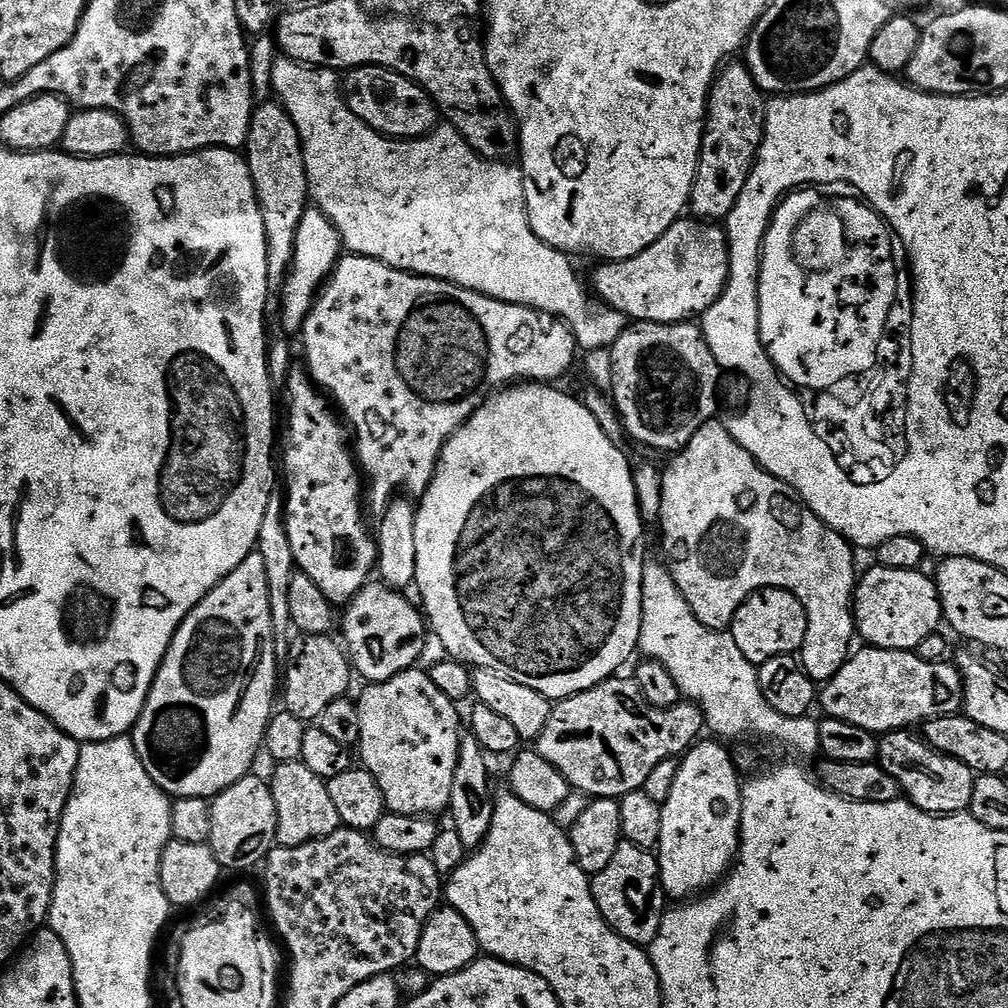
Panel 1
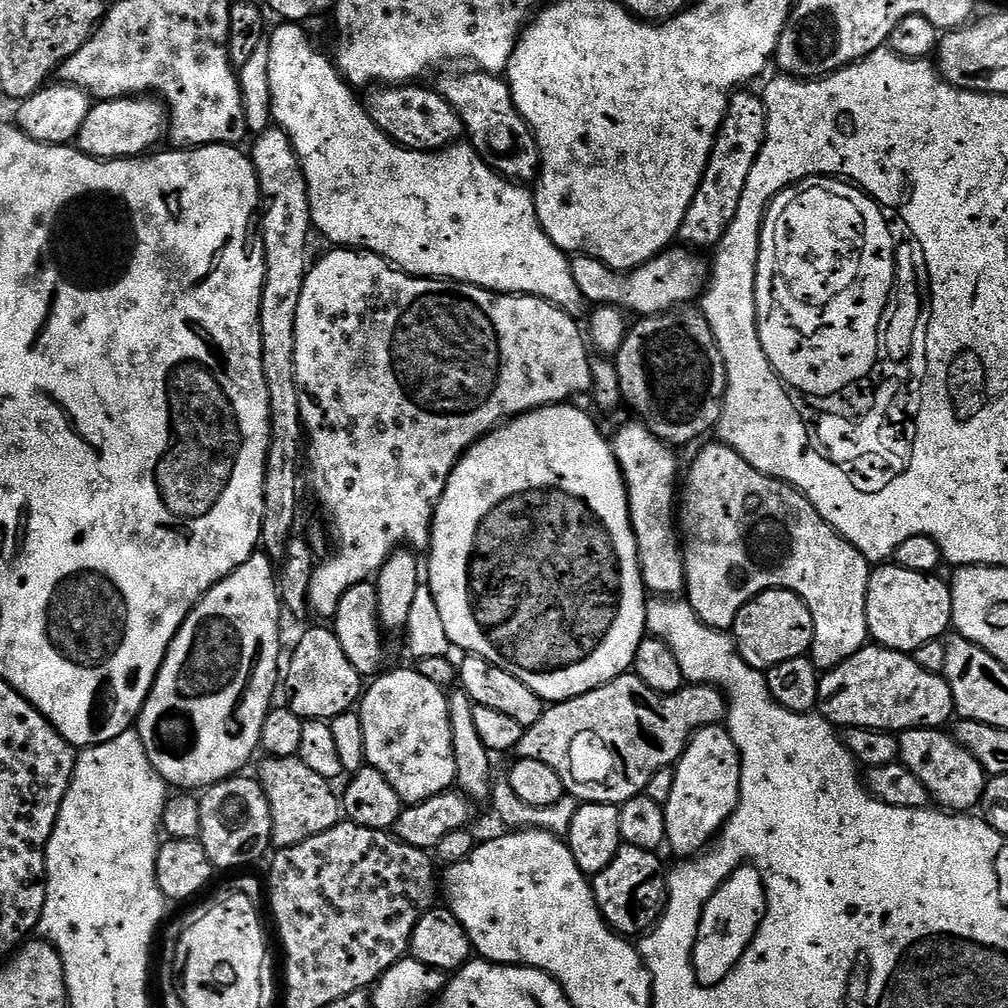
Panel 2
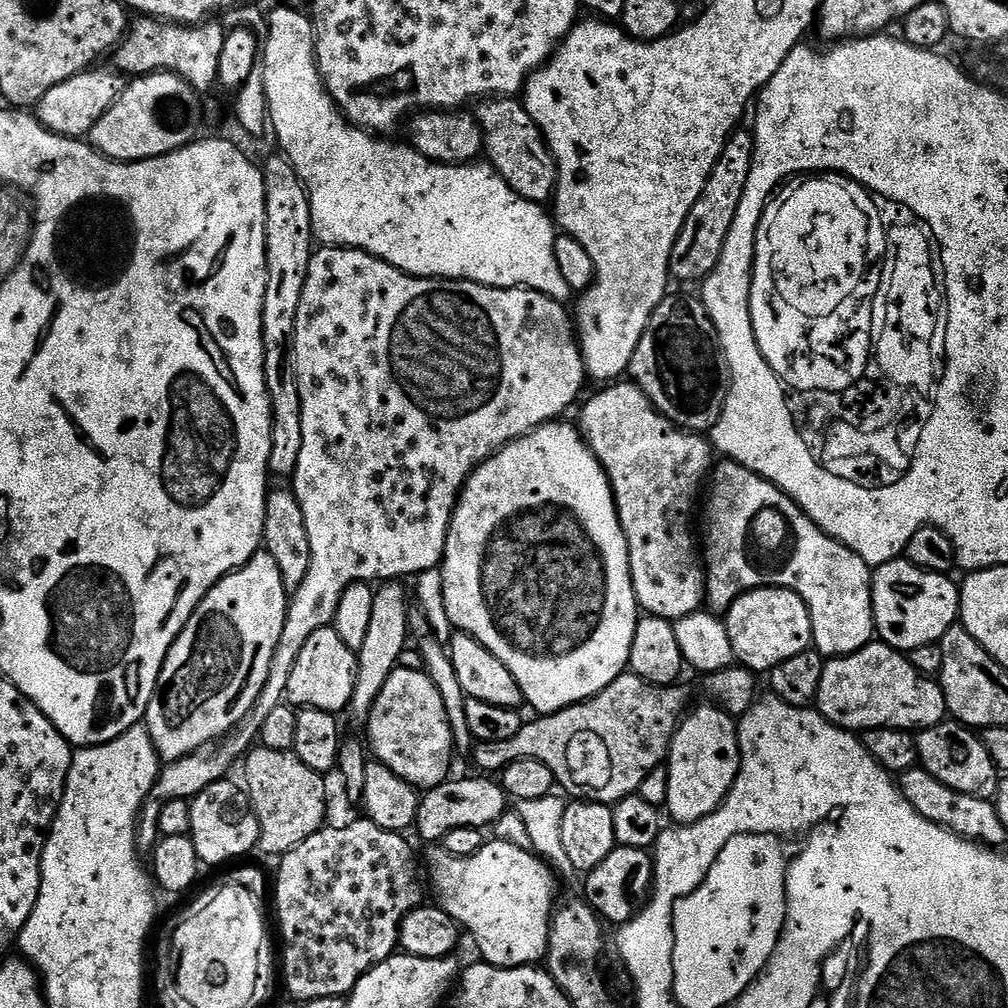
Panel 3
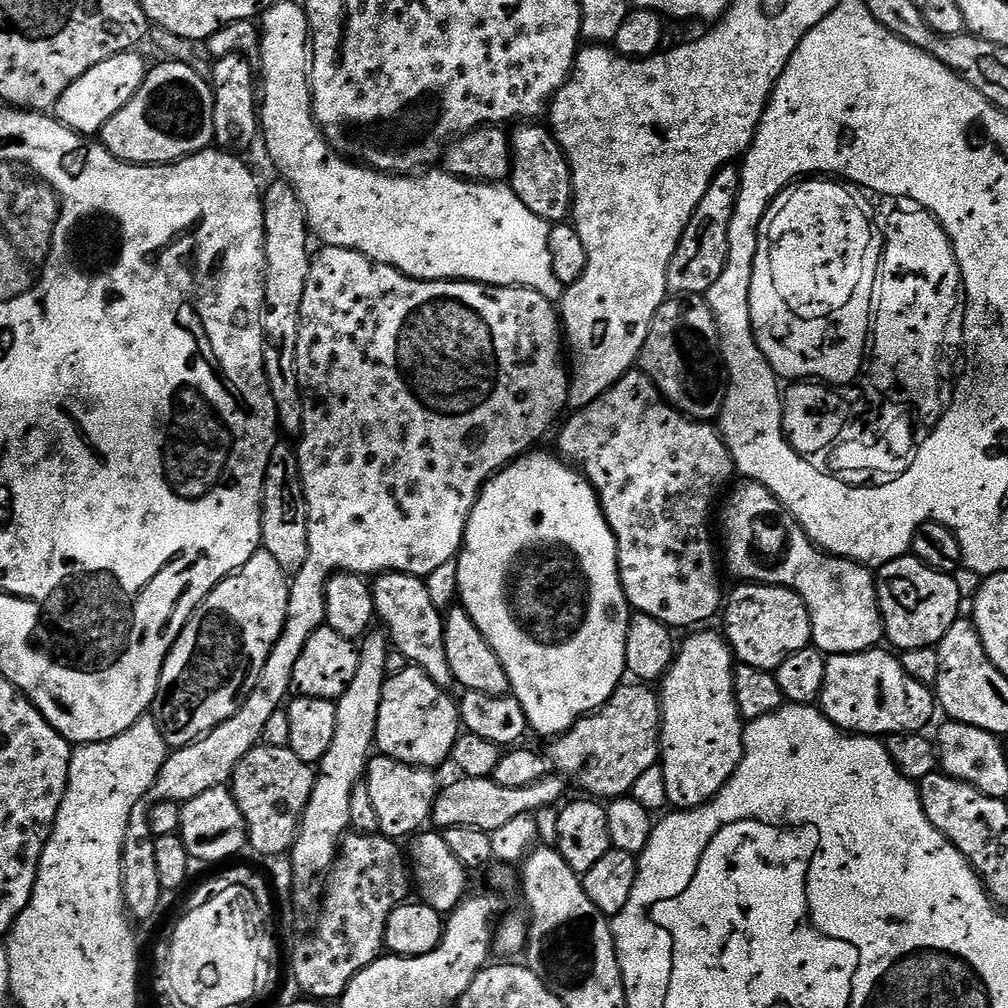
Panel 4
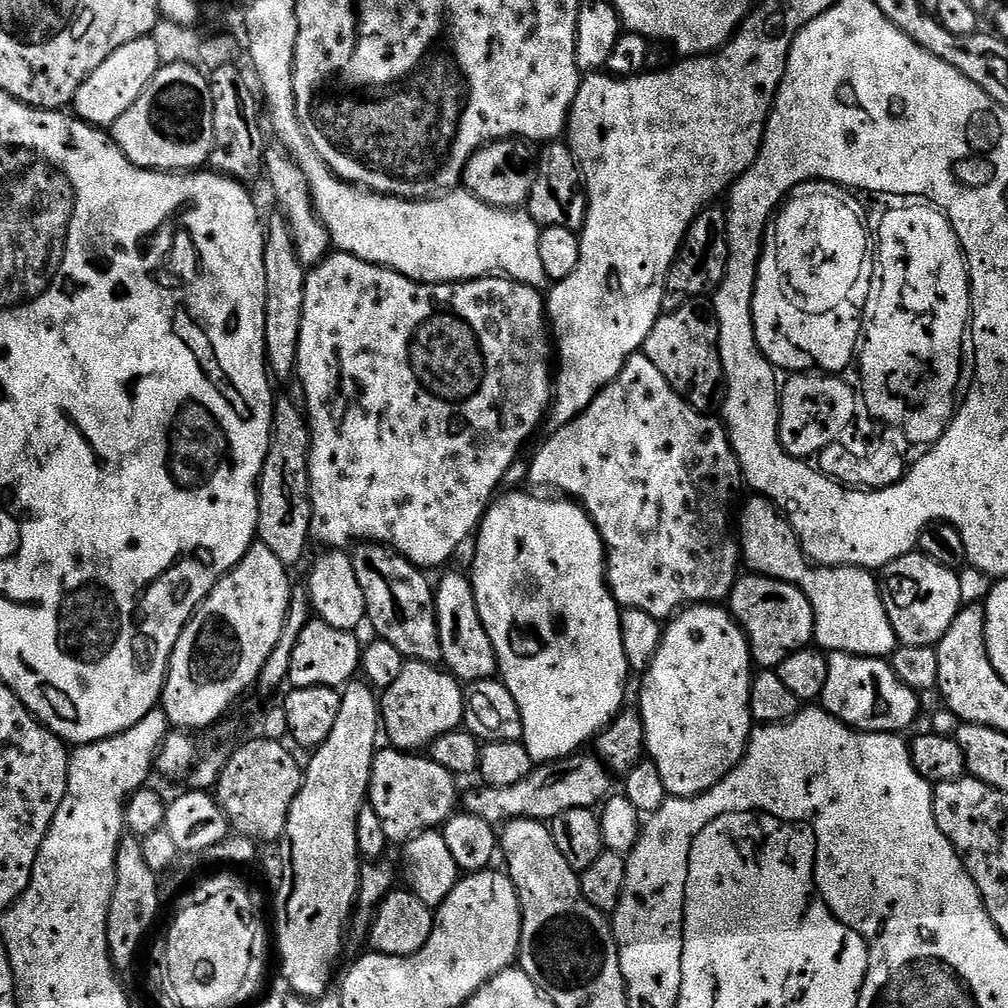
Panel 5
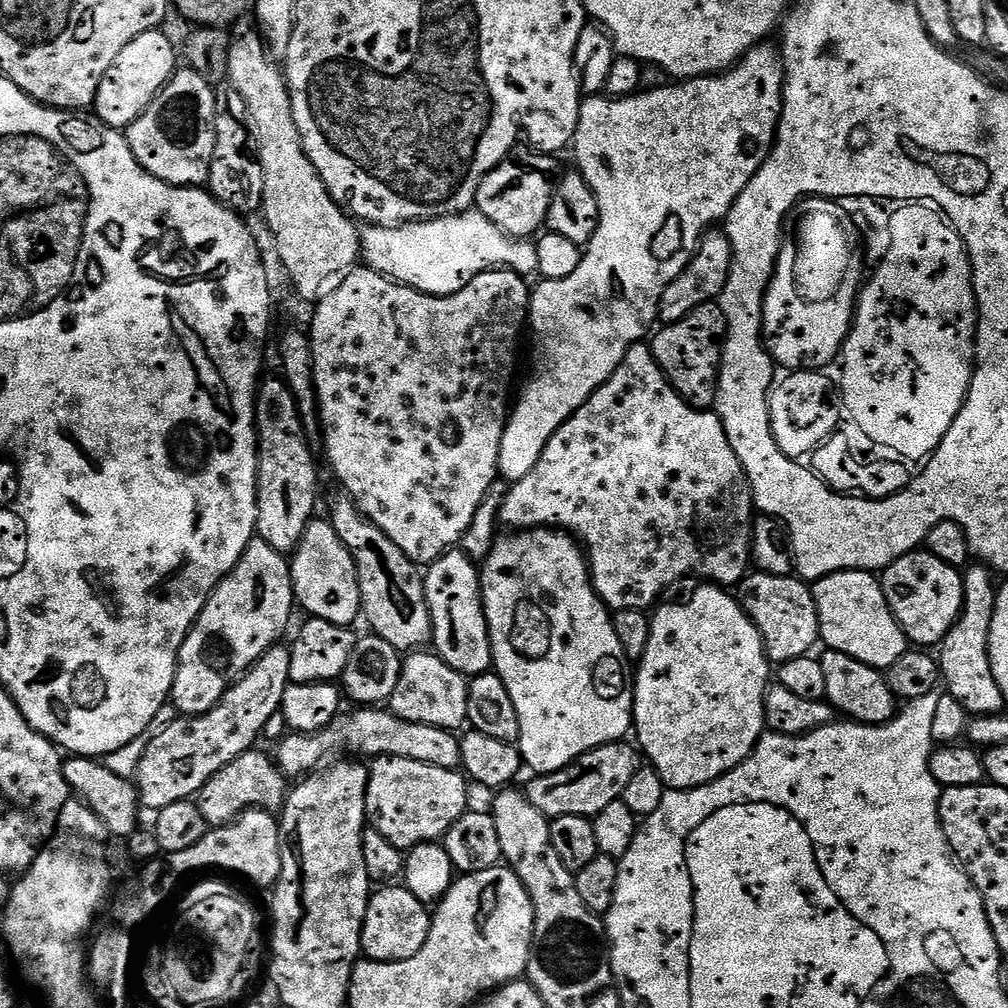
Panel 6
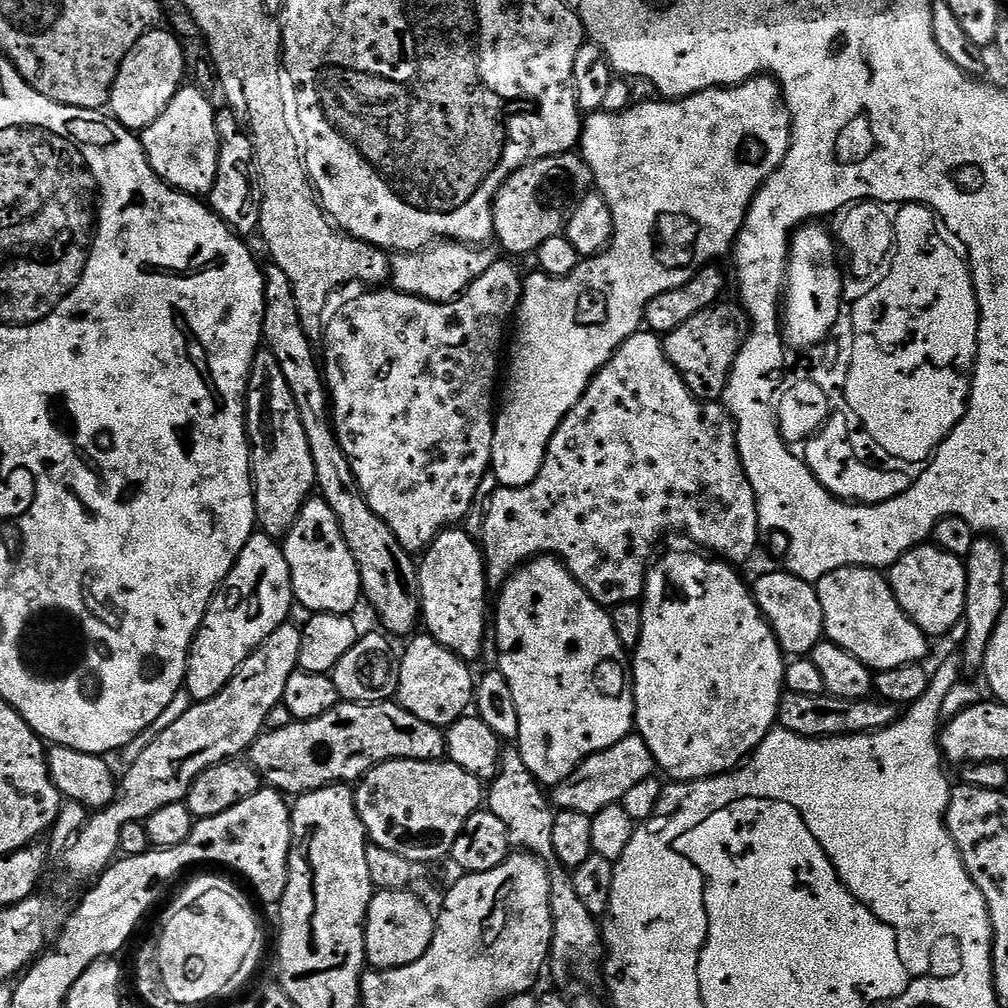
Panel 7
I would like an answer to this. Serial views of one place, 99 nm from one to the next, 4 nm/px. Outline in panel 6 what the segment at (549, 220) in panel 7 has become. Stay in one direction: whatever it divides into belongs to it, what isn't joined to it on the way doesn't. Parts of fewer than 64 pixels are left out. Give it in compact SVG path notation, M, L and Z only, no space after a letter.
M528 150L525 156L516 154L503 160L494 166L494 170L490 170L490 174L486 174L486 178L482 178L476 195L475 211L490 218L490 222L494 222L494 226L498 226L508 236L535 237L545 227L544 219L550 210L552 192L558 183L557 177L552 177L552 160L551 155L537 154L532 150Z

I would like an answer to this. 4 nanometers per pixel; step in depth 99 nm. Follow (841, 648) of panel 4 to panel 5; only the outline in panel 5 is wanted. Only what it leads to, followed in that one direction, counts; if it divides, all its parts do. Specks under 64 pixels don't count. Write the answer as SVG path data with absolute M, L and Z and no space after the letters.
M756 494L753 500L744 508L744 513L738 516L738 539L742 549L742 560L748 564L753 573L769 576L775 580L794 582L803 590L810 602L816 623L815 643L828 652L849 652L852 656L875 656L877 658L891 657L898 647L894 634L894 626L890 626L890 618L886 614L886 606L880 597L880 586L877 577L871 571L847 566L817 566L804 554L804 547L796 531L792 529L787 519L763 496Z

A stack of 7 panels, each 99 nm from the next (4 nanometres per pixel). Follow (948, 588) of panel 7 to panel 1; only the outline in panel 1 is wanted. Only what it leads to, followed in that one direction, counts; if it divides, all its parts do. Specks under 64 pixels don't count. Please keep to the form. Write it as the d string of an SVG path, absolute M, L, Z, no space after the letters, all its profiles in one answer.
M872 566L872 569L868 573L861 575L859 577L858 583L856 585L856 595L854 597L854 615L856 617L856 630L859 639L864 639L863 643L865 645L874 648L893 648L899 652L907 652L909 650L914 650L922 642L922 638L933 635L937 631L936 628L939 624L942 624L942 613L940 611L940 595L936 589L936 581L931 575L923 576L923 571L917 570L911 572L910 570L890 570L889 568L882 568L879 566Z

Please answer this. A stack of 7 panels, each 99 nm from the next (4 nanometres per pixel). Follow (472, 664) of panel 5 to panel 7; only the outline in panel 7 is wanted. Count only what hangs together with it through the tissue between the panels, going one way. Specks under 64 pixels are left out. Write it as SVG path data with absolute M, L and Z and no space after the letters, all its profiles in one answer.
M453 526L439 532L430 547L423 553L418 564L420 573L420 610L422 624L427 635L434 639L446 650L450 650L463 660L475 662L484 652L484 631L490 628L490 585L486 575L486 561L481 545L464 531L463 527Z

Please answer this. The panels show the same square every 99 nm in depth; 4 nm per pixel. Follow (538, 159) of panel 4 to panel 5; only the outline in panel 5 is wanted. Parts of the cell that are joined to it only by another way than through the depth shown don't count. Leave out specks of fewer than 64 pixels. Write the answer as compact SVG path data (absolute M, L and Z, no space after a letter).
M548 142L543 145L544 153L538 160L536 181L526 205L526 211L541 229L562 226L566 230L579 233L586 222L588 213L588 193L584 190L580 167L571 148L564 142Z

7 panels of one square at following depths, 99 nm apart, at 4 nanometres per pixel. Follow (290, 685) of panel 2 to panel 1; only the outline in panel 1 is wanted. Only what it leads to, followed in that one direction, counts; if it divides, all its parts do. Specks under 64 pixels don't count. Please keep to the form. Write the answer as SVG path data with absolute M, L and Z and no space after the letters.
M331 635L295 637L297 640L288 648L288 661L282 664L282 700L283 711L294 714L294 718L305 722L315 722L338 698L348 696L354 669L348 659L347 651L339 643L332 641Z

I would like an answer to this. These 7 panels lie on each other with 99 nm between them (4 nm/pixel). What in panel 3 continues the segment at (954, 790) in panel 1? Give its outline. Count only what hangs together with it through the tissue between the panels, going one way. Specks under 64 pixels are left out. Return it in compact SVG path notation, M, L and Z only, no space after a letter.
M959 722L935 724L919 729L915 733L915 740L919 767L934 774L938 782L950 786L950 790L958 790L962 794L977 796L983 800L992 800L995 797L1000 789L1001 773L990 758L983 739L971 727Z

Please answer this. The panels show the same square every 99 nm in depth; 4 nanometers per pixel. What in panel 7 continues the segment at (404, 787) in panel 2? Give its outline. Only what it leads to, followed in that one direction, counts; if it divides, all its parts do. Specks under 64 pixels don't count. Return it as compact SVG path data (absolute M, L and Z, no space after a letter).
M427 634L413 635L407 644L408 649L399 657L400 681L395 699L401 708L414 714L414 718L422 718L422 722L430 722L430 726L447 730L469 711L474 700L474 675L468 669L471 668L469 661L446 650L446 646Z

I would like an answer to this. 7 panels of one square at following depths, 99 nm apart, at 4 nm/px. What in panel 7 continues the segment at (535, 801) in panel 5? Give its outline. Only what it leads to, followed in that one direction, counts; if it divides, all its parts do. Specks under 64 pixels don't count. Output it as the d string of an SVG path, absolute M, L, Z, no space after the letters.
M630 734L622 738L622 742L595 752L576 765L564 781L551 789L550 800L559 811L593 816L598 814L598 810L606 810L606 806L621 803L631 788L638 786L638 782L653 775L653 772L654 761L646 742L639 734Z

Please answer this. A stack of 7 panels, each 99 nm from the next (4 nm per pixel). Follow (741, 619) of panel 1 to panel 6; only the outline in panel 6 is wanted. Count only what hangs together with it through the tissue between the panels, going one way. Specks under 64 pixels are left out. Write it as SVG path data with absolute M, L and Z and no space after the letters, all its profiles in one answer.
M756 570L745 576L738 585L740 605L762 634L768 659L776 666L809 655L820 640L820 619L811 587L792 576L775 576L772 570Z

